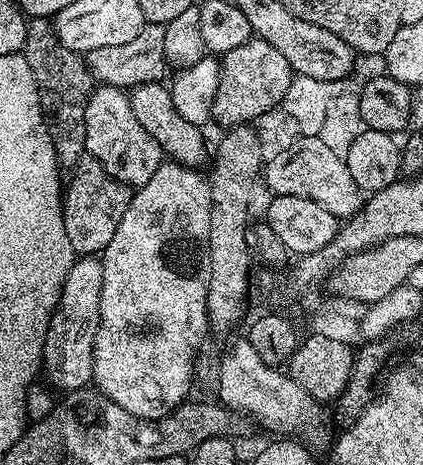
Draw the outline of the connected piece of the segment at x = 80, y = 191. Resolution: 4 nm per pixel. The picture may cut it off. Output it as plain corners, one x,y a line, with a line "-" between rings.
90,156
80,157
73,168
75,174
71,183
66,183
65,193
61,198
65,236
69,236
69,244
79,256
99,256
113,240
117,232
117,224
121,224
121,216
131,203
132,187
118,182
105,170
99,161

